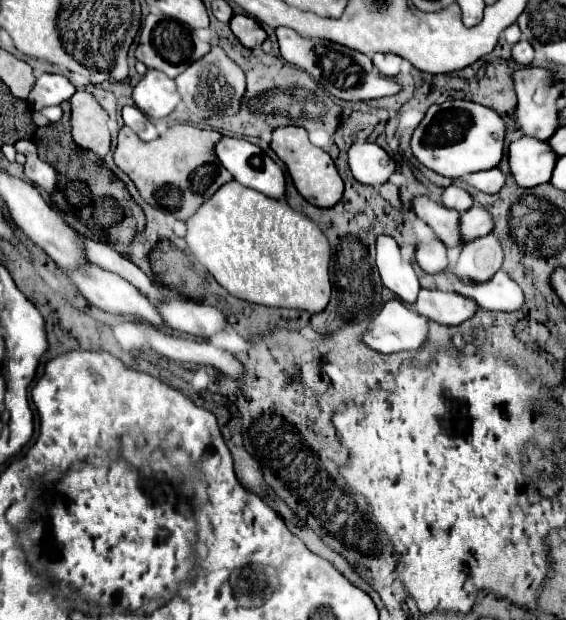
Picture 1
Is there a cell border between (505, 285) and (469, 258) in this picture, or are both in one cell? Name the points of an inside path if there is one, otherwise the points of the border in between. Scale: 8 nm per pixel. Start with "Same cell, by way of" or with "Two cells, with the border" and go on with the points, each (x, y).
Two cells, with the border (469, 283), (485, 283), (486, 281), (491, 281), (492, 277), (496, 275), (496, 273), (499, 270), (502, 269)

